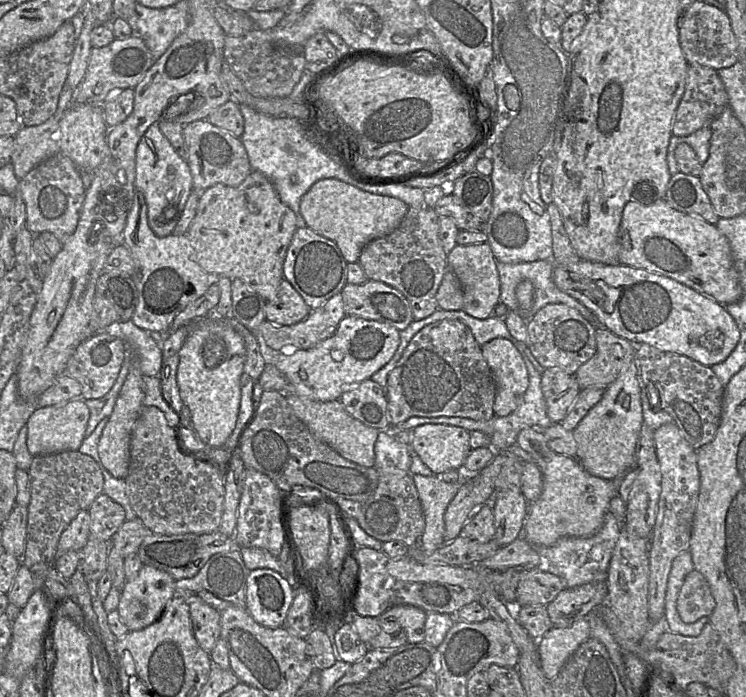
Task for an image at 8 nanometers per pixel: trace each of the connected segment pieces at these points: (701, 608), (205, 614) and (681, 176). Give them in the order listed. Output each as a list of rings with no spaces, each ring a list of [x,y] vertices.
[[[693,569],[684,579],[677,597],[677,612],[685,623],[694,623],[702,617],[709,617],[715,608],[715,600],[705,577]]]
[[[195,600],[189,605],[195,639],[204,651],[211,653],[220,638],[221,612],[203,600]]]
[[[682,172],[671,176],[664,199],[673,209],[702,218],[710,224],[716,225],[719,220],[698,176]]]

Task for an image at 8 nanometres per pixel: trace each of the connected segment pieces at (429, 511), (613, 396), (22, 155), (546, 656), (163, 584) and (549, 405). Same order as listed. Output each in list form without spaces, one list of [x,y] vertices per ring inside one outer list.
[[[413,474],[412,479],[425,519],[421,548],[426,552],[434,552],[445,544],[444,515],[449,503],[459,491],[462,480],[447,483],[439,475],[427,477],[420,474]]]
[[[635,357],[635,361],[604,389],[601,400],[573,430],[577,443],[575,457],[593,476],[605,480],[623,477],[635,466],[636,446],[642,424],[641,380]]]
[[[59,115],[37,126],[22,126],[14,136],[11,163],[22,180],[35,166],[60,152],[58,143]]]
[[[589,615],[565,628],[554,627],[538,641],[541,668],[547,679],[553,680],[571,655],[591,637]]]
[[[144,565],[133,580],[125,582],[117,610],[129,631],[142,630],[160,619],[167,604],[175,596],[175,582],[167,572],[149,565]]]
[[[544,369],[541,390],[546,402],[546,412],[551,423],[563,421],[581,391],[574,374],[561,369]]]

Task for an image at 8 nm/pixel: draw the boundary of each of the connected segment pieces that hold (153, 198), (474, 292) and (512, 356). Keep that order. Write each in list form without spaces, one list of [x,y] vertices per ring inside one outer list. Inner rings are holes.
[[[158,122],[146,130],[138,143],[135,187],[144,195],[148,223],[154,234],[158,237],[172,234],[193,190],[193,179],[188,163],[177,154],[169,140],[161,132]],[[169,205],[177,209],[176,216],[171,221],[159,222],[159,217]]]
[[[487,242],[469,245],[457,244],[447,255],[448,269],[459,279],[463,294],[463,311],[477,319],[487,319],[500,302],[500,280],[496,259]]]
[[[505,338],[492,339],[481,351],[496,383],[494,415],[507,416],[518,407],[528,388],[526,366],[517,348]]]

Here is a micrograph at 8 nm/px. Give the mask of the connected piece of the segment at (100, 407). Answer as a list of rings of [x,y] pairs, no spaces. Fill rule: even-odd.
[[[127,349],[127,354],[122,364],[122,368],[111,390],[99,399],[84,399],[85,404],[90,410],[90,417],[87,423],[85,437],[88,437],[93,433],[103,418],[109,418],[112,414],[119,392],[128,375],[129,368],[130,354]]]

